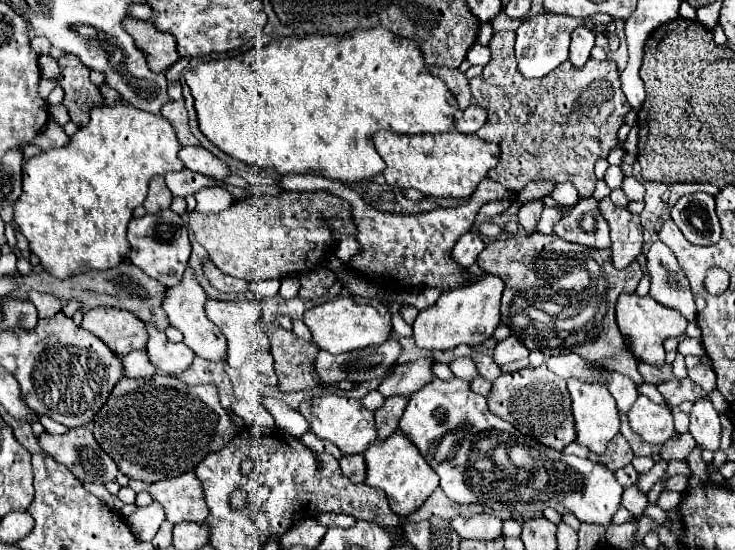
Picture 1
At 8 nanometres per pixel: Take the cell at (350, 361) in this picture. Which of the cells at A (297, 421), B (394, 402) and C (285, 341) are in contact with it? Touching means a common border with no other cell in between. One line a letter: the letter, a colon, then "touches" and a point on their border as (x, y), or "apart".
A: apart
B: apart
C: touches (314, 371)

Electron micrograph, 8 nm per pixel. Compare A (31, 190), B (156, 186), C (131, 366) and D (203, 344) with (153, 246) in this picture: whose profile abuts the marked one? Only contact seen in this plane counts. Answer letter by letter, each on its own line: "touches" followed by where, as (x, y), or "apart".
A: touches (127, 238)
B: touches (158, 212)
C: apart
D: touches (180, 280)

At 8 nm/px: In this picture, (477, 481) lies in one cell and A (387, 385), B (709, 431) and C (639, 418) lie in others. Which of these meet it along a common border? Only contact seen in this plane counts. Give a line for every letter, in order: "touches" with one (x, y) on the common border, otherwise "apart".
A: touches (423, 386)
B: apart
C: apart

